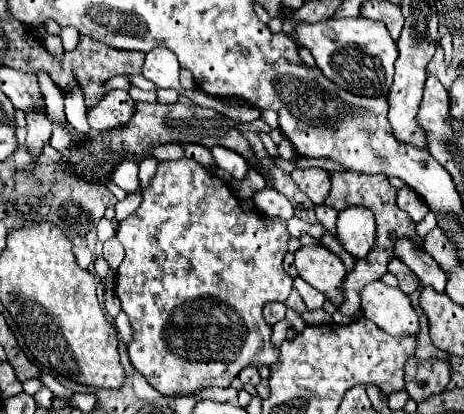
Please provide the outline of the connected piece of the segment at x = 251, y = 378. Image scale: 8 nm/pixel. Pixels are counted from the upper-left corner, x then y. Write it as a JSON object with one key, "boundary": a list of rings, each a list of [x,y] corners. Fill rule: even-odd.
{"boundary":[[[249,366],[249,368],[245,368],[245,370],[239,374],[239,380],[241,380],[243,384],[251,384],[251,386],[257,386],[257,384],[261,382],[261,376],[259,376],[259,370],[257,370],[257,368]]]}

